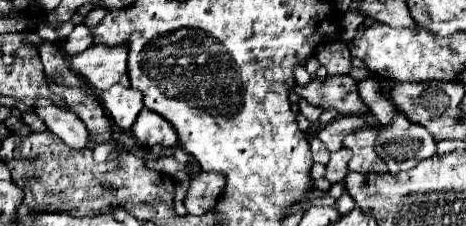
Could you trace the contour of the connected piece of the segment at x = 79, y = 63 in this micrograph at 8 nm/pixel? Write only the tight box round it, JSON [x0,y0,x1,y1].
[70,45,130,91]

